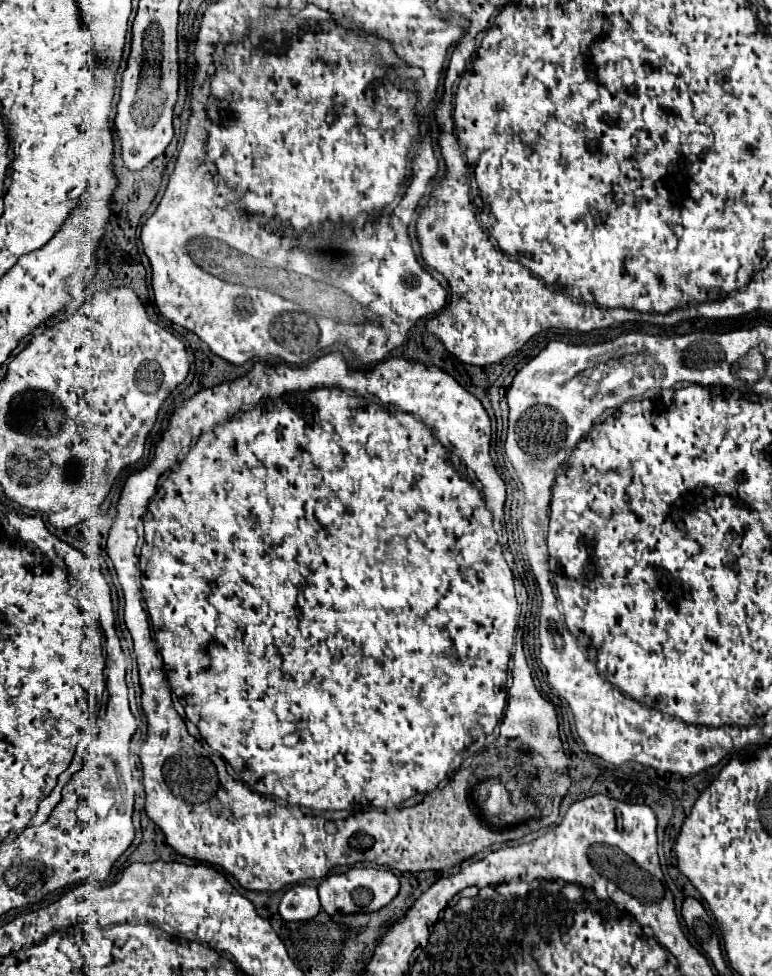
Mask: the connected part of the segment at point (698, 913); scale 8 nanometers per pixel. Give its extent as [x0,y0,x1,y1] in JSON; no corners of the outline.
[682,898,710,935]

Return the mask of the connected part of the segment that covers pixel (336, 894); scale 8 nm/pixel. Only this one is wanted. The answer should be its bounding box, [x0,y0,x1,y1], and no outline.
[318,868,400,914]

